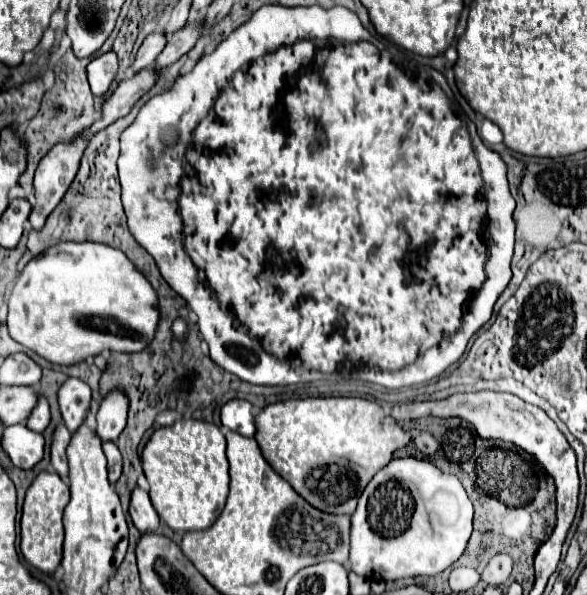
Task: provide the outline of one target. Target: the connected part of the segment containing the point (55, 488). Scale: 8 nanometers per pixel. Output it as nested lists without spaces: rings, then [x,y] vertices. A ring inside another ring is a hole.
[[[41,472],[27,490],[21,518],[21,554],[27,564],[35,566],[43,574],[55,574],[61,564],[63,552],[63,510],[69,504],[69,486],[51,472]]]

